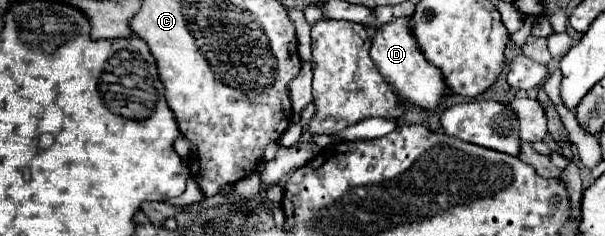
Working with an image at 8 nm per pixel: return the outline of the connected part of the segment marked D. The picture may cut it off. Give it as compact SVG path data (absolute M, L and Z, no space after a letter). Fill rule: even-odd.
M395 19L393 23L385 23L377 29L371 47L371 59L375 61L379 73L389 81L389 85L393 85L393 89L397 89L397 93L415 107L421 107L425 111L435 111L443 95L447 93L443 73L435 65L427 63L423 53L419 51L417 41L411 35L409 19Z

